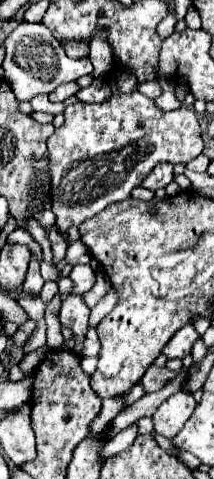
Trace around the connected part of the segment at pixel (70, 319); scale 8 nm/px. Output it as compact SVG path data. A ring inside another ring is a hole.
M69 294L61 304L61 324L73 330L73 334L75 334L73 352L79 358L83 358L83 342L85 342L85 334L89 330L87 320L89 320L89 308L83 302L83 298L77 294Z

